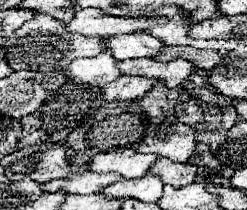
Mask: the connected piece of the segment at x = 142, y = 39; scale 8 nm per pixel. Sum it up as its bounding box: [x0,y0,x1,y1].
[107,32,165,60]

